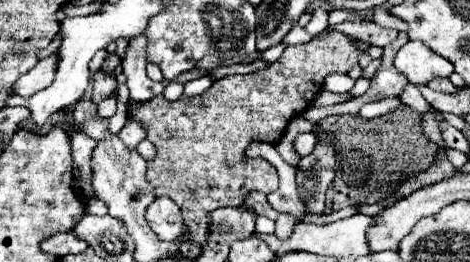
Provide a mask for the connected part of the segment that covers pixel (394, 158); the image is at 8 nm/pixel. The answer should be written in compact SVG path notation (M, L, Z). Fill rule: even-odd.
M401 107L375 119L363 119L361 115L333 115L317 125L339 139L337 177L327 189L325 213L333 213L355 203L379 203L405 179L429 169L437 159L437 143L425 137L423 117L409 107Z

